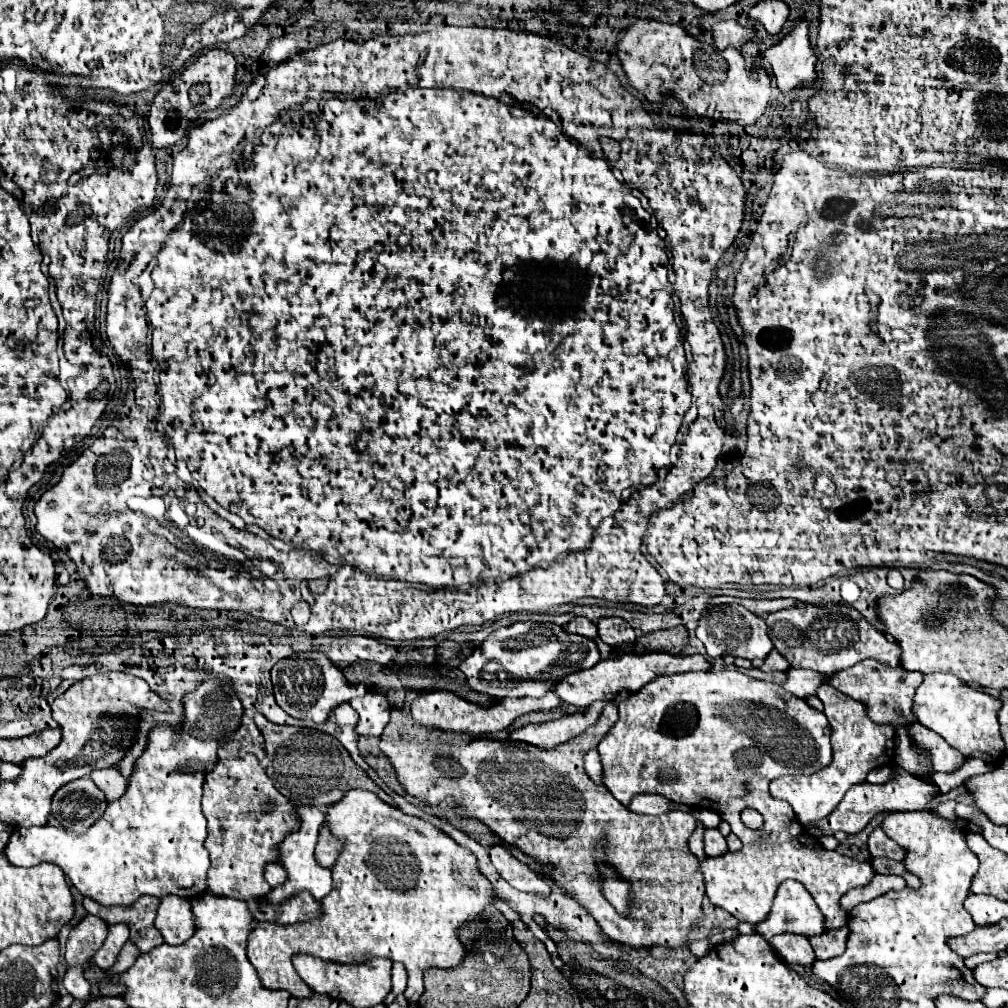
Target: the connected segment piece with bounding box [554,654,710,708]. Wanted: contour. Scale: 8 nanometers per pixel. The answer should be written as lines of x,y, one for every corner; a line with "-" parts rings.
622,654
616,658
608,658
604,662
598,662
590,670
580,670
554,686
554,692
568,704
574,706
590,706
594,700
612,700
620,692
636,692
656,676
666,676
666,674
678,674
678,672
688,672
688,670
710,670
710,662
700,656
670,656
670,654
644,654
644,656
634,656
634,654

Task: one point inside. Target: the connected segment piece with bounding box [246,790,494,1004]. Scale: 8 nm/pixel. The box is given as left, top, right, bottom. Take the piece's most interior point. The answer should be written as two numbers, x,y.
402,889

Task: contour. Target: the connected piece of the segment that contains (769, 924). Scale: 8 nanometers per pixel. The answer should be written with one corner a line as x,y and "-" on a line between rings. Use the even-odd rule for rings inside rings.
794,880
782,882
774,898
772,912
764,922
756,926
756,932
766,940
784,932
794,932
806,938
822,934
824,916
816,906
814,910
802,910
802,900
806,904
814,904
812,896
802,888
800,882
794,882

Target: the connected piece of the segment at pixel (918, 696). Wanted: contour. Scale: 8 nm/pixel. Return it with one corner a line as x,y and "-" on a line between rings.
928,674
914,694
914,714
918,716
918,722
934,730
938,736
942,736
952,748
962,752
964,758
982,758
1004,752
1004,740
998,732
998,710
1000,710
1000,702
996,698
992,698
982,690
966,686
962,680
958,680
952,674

